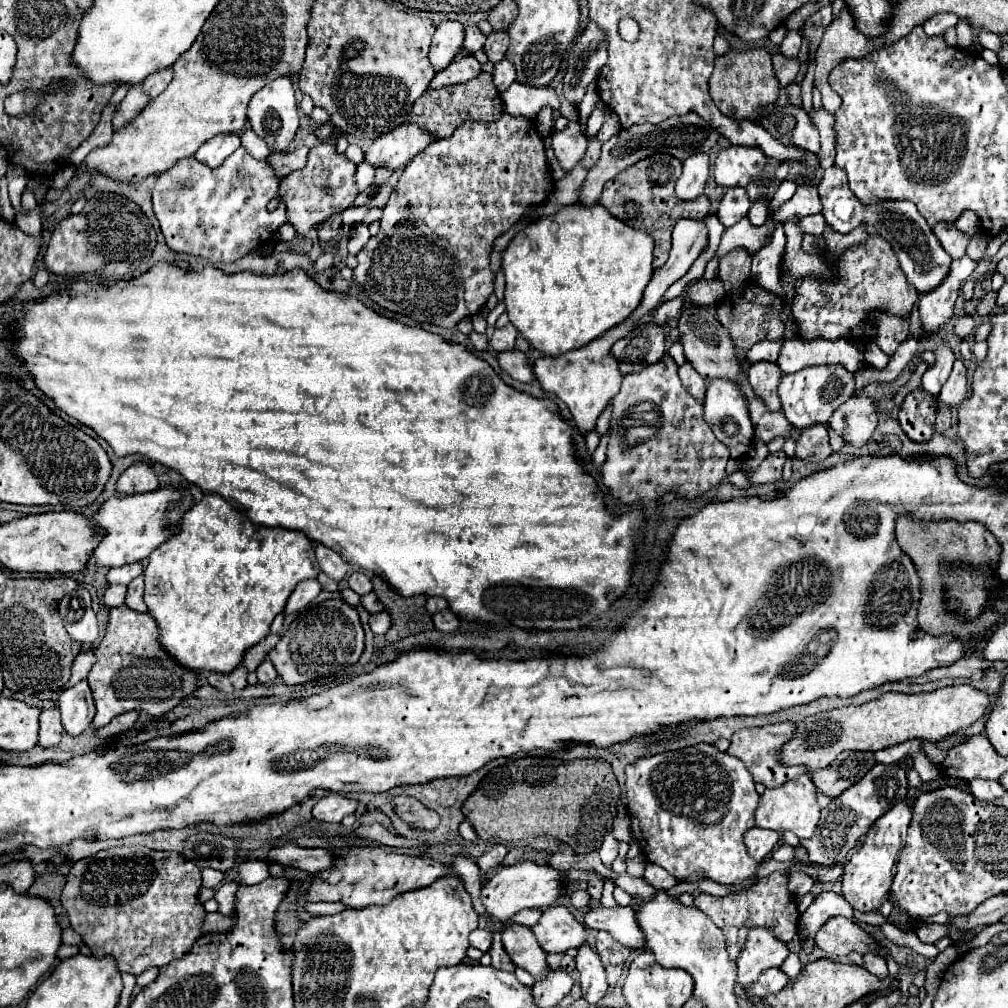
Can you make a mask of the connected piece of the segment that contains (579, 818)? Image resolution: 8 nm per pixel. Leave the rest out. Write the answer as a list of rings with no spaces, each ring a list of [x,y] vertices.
[[[523,757],[513,759],[505,765],[489,771],[475,793],[467,797],[463,803],[463,815],[473,825],[477,835],[483,841],[501,839],[501,841],[519,841],[531,837],[555,837],[563,843],[571,845],[577,853],[597,851],[601,847],[603,837],[609,833],[617,803],[619,803],[619,783],[613,775],[611,765],[601,759],[575,759],[575,761],[559,761],[553,757]]]

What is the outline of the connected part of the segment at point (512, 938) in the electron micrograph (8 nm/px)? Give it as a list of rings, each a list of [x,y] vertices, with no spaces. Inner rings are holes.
[[[509,925],[501,931],[503,947],[511,961],[529,971],[535,979],[543,977],[547,971],[547,961],[545,961],[545,951],[539,947],[535,941],[535,935],[529,927],[523,925]]]

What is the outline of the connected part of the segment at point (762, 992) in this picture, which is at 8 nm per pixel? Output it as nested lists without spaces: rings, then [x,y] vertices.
[[[767,969],[751,987],[747,987],[747,993],[765,997],[769,993],[779,993],[779,989],[783,989],[783,985],[787,985],[789,981],[789,975],[781,969]]]

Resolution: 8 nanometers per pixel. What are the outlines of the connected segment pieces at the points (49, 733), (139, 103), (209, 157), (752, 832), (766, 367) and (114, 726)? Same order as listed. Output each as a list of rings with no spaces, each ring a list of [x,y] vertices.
[[[43,709],[39,723],[41,723],[39,745],[43,745],[43,747],[57,745],[61,741],[61,733],[63,733],[59,711],[57,709]]]
[[[133,85],[129,89],[129,93],[125,95],[125,99],[119,103],[115,115],[113,115],[113,129],[121,129],[125,127],[129,121],[133,121],[149,103],[149,97],[143,93],[141,85]]]
[[[215,135],[213,139],[205,141],[201,149],[195,153],[195,159],[207,167],[219,167],[235,149],[239,147],[239,135]]]
[[[753,827],[745,833],[743,841],[747,843],[747,851],[751,853],[751,857],[755,861],[763,861],[771,853],[771,849],[779,843],[779,833],[769,831],[769,829]]]
[[[759,361],[749,367],[747,375],[749,375],[749,383],[751,383],[757,399],[763,401],[763,405],[769,411],[781,411],[781,401],[777,395],[777,385],[781,379],[779,367],[769,361]]]
[[[137,711],[123,713],[123,715],[115,717],[109,725],[95,729],[95,737],[99,737],[99,739],[109,739],[109,737],[115,737],[115,735],[119,735],[119,733],[123,733],[123,731],[131,729],[131,727],[133,727],[133,723],[137,721],[137,717],[139,717],[139,713],[137,713]]]

